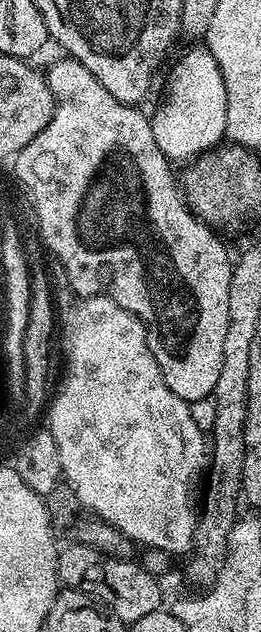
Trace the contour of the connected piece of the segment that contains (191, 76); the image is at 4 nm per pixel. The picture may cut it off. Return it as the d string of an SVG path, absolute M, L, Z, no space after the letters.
M194 45L191 51L186 51L174 63L170 71L170 80L166 83L166 96L162 104L155 109L150 119L152 137L156 137L156 145L160 145L160 153L164 153L167 159L193 160L204 151L209 151L223 142L226 135L226 90L224 89L224 77L216 65L216 61L210 56L205 46Z

